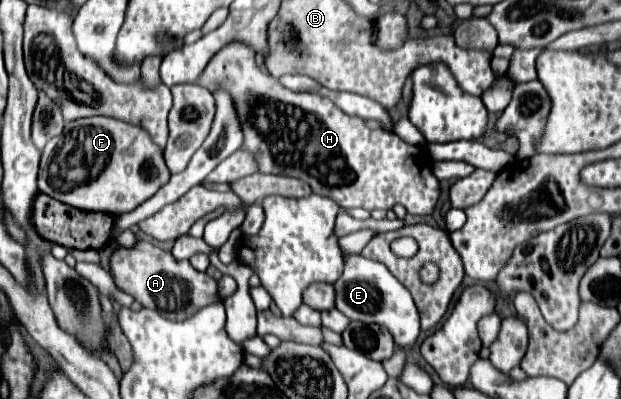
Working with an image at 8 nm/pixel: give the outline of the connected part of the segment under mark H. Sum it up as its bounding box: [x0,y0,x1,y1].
[196,43,438,215]

